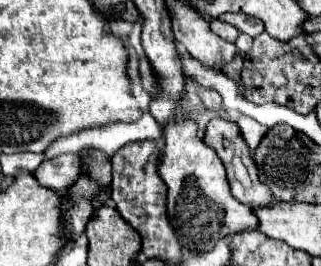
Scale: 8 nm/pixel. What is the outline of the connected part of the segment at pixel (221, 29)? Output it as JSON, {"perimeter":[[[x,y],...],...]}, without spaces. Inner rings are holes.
{"perimeter":[[[211,20],[211,30],[213,30],[219,38],[223,38],[223,40],[227,40],[227,42],[235,42],[237,36],[241,34],[235,26],[225,24],[225,22],[221,22],[221,20]]]}

